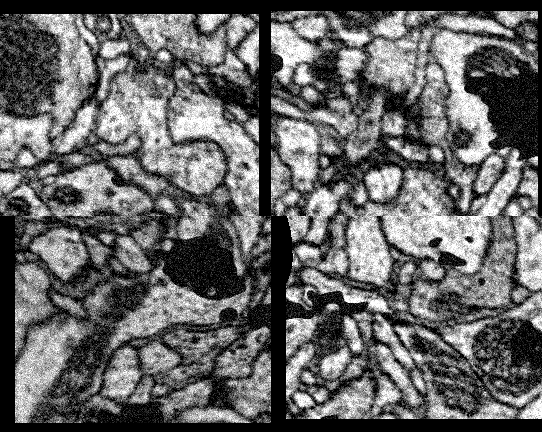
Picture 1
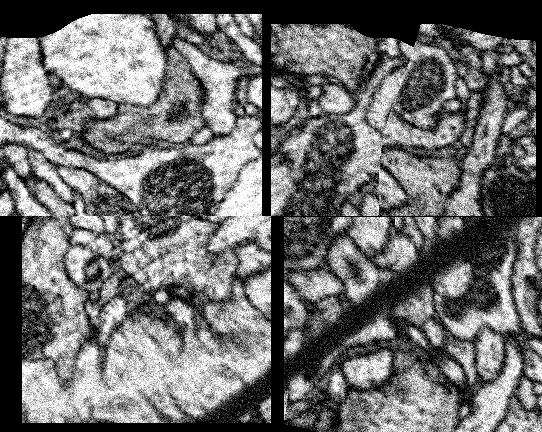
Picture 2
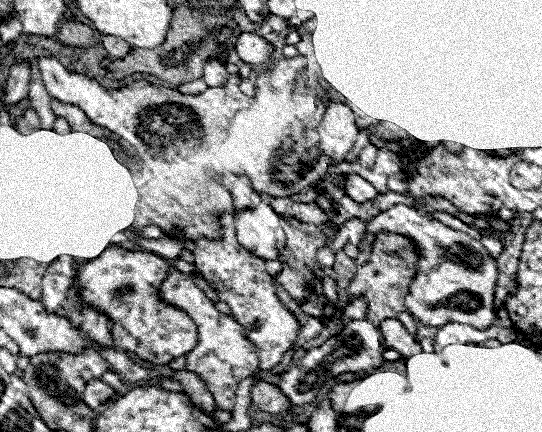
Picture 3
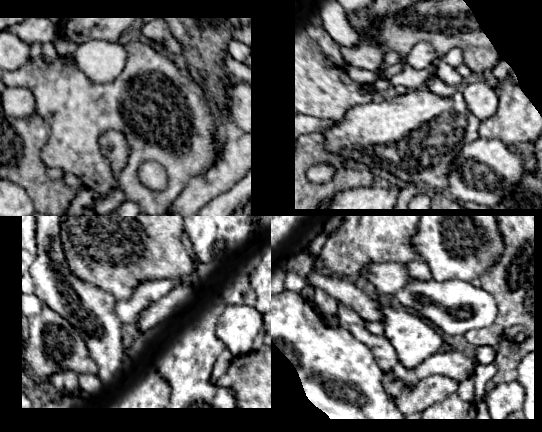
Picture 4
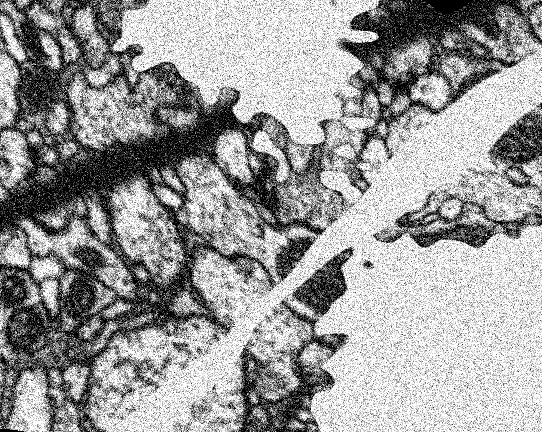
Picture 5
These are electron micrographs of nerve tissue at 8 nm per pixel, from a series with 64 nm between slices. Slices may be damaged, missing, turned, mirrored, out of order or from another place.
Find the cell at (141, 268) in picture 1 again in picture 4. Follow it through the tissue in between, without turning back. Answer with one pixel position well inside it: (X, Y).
(481, 101)

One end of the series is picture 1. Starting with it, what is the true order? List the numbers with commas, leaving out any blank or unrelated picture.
1, 2, 3, 4, 5

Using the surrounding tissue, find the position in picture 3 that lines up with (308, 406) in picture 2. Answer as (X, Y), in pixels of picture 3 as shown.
(298, 418)

